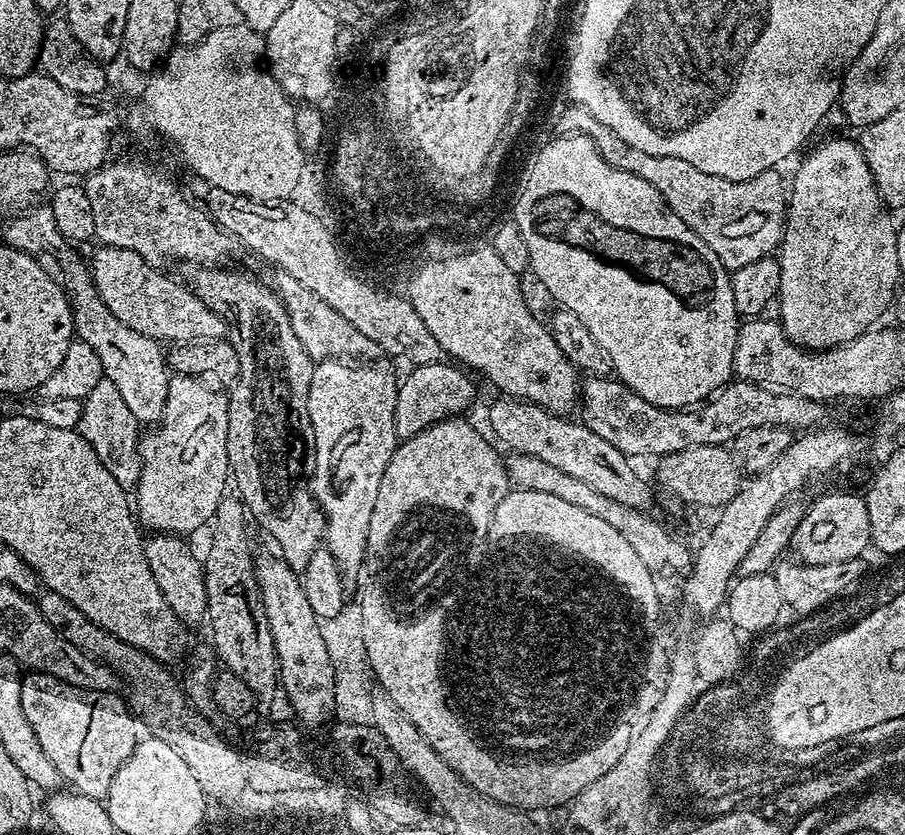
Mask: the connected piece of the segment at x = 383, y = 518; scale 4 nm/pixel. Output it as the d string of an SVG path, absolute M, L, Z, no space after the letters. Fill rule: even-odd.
M453 418L442 424L435 424L422 430L418 435L412 436L409 440L403 441L397 447L386 466L386 474L382 474L382 486L378 486L378 498L374 501L374 514L370 514L370 534L366 534L365 565L370 567L382 566L383 550L387 548L388 537L391 536L393 528L396 528L397 521L404 517L405 511L412 508L414 502L440 502L446 496L446 492L454 492L454 486L462 486L462 480L466 484L466 478L468 478L468 480L472 480L468 484L474 484L480 480L480 476L484 476L486 484L490 482L496 488L510 490L506 460L505 457L503 460L496 453L497 445L487 435L484 437L474 425L463 424L462 421L463 419Z

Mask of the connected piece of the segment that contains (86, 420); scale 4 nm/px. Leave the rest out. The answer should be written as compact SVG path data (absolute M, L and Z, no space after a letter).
M107 378L98 382L94 390L83 401L84 409L80 415L80 421L76 423L76 431L98 454L98 459L102 461L102 466L118 478L118 486L126 490L135 489L140 477L140 437L142 435L142 425L136 421L134 414L130 414L130 406L122 399L122 394L118 394L114 382Z

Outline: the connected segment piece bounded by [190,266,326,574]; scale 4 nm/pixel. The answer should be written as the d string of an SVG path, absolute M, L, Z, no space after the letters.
M204 266L199 269L200 272L196 276L196 281L190 284L193 292L202 302L206 302L206 306L210 306L210 310L214 310L214 314L218 314L223 318L226 325L227 335L230 342L234 346L234 350L238 354L238 364L240 366L240 380L233 386L228 396L228 413L230 414L230 426L228 427L228 441L226 442L226 450L228 451L228 467L230 469L231 479L236 480L235 491L241 500L244 501L251 519L277 544L279 555L284 557L286 563L293 568L296 573L300 574L308 567L308 563L312 561L312 557L322 547L322 541L326 536L324 527L324 511L320 509L320 504L316 497L312 495L312 475L314 474L314 466L316 465L316 442L314 440L314 426L310 426L310 410L308 403L310 402L310 378L312 377L312 369L314 361L310 358L310 354L306 354L306 346L302 346L302 342L298 342L298 334L294 334L294 326L290 326L290 314L286 314L286 306L280 301L280 296L276 293L275 287L263 284L260 280L255 280L248 272L227 272L224 266Z

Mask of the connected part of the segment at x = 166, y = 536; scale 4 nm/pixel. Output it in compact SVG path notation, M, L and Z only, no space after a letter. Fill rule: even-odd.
M158 532L149 535L144 541L146 562L150 562L150 574L162 590L162 598L174 610L174 614L185 626L204 624L208 614L208 598L204 581L204 565L201 557L187 544L185 537L171 532Z

